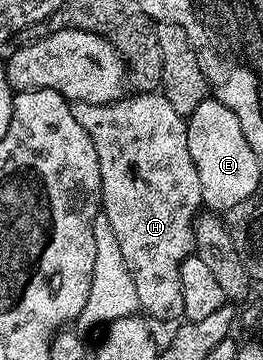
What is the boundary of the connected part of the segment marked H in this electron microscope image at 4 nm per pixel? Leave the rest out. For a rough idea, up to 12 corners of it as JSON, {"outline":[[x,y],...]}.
{"outline":[[160,93],[74,103],[150,320],[183,316],[203,207]]}

